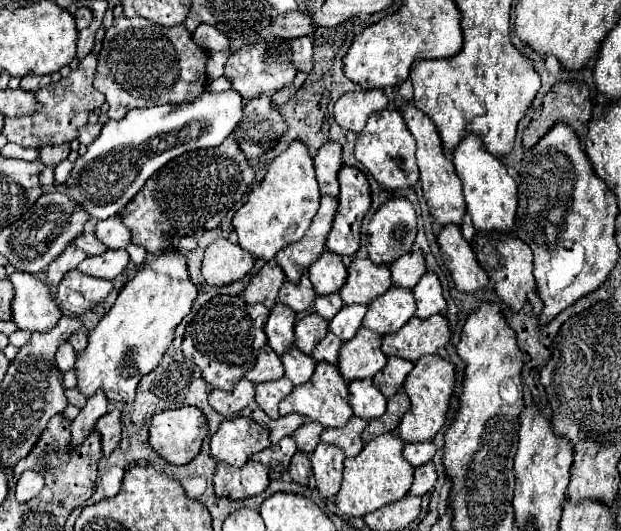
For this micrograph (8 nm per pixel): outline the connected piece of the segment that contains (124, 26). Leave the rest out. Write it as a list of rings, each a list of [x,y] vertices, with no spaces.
[[[118,17],[114,19],[114,25],[106,31],[104,45],[98,55],[98,71],[94,77],[94,87],[106,95],[106,101],[110,105],[108,115],[112,119],[122,119],[130,109],[136,107],[152,107],[164,103],[190,103],[204,91],[208,83],[206,55],[208,53],[202,47],[192,43],[192,33],[184,25],[166,29],[142,17],[134,17],[134,19]]]

